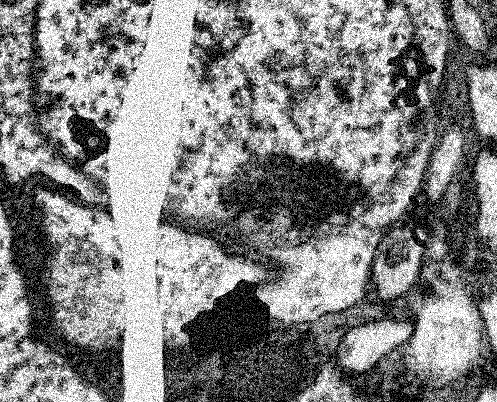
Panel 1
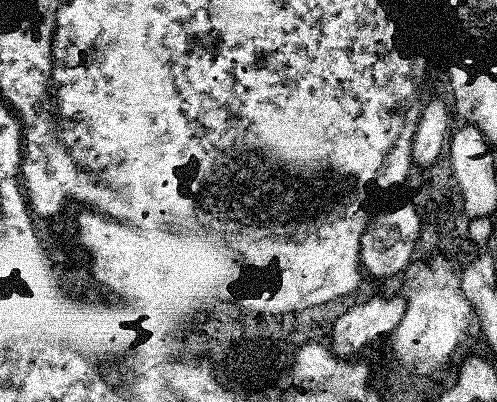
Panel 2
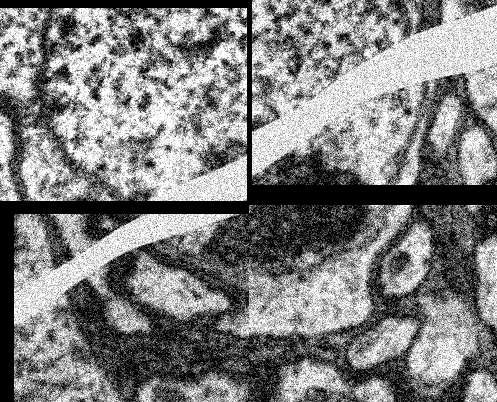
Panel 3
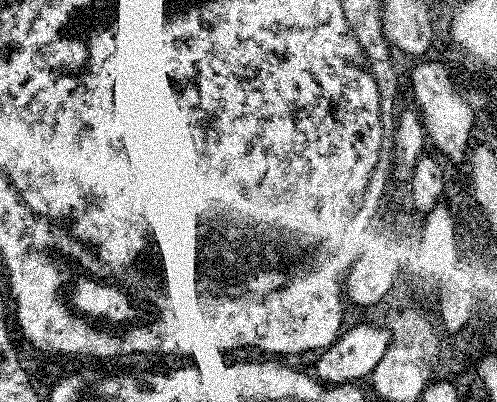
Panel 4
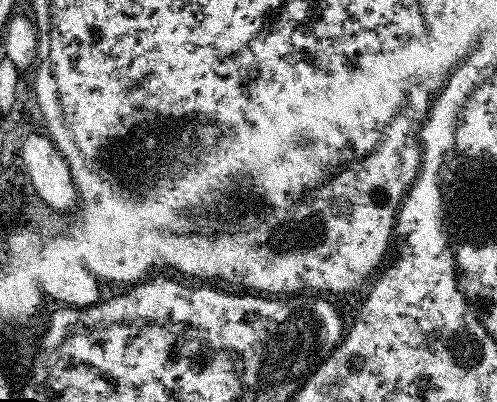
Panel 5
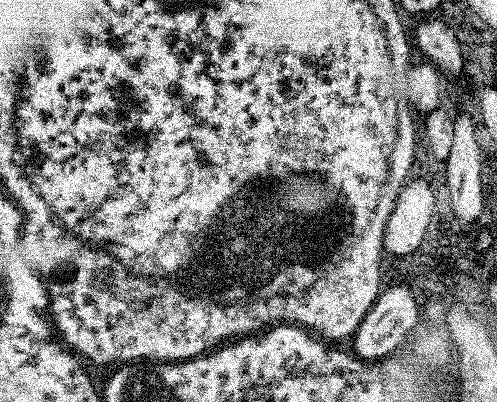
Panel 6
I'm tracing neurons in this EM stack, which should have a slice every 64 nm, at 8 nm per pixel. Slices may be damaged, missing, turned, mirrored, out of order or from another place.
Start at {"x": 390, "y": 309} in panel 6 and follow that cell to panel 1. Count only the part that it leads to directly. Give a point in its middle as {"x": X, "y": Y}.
{"x": 365, "y": 345}

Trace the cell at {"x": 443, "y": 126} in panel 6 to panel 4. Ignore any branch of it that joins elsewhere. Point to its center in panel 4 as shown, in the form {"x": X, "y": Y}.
{"x": 429, "y": 183}

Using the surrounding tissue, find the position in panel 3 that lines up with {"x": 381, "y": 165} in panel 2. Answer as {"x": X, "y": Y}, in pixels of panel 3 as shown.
{"x": 390, "y": 171}

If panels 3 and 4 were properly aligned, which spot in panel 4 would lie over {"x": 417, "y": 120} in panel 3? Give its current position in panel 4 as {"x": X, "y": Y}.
{"x": 376, "y": 158}

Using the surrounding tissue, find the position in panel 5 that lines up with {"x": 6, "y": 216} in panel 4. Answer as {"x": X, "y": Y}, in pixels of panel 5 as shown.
{"x": 396, "y": 156}

